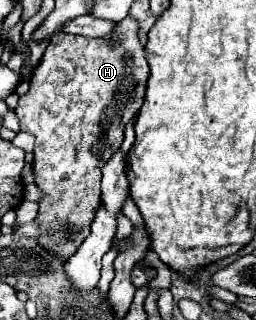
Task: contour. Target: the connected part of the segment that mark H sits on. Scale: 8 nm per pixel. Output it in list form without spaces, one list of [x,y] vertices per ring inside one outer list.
[[[126,17],[116,25],[116,37],[120,43],[108,45],[104,39],[88,39],[80,35],[54,33],[48,41],[48,47],[42,55],[42,61],[30,77],[30,91],[20,97],[16,115],[20,119],[20,131],[28,131],[36,137],[34,143],[34,175],[36,185],[42,189],[44,197],[40,201],[40,213],[36,221],[40,223],[42,235],[40,245],[48,251],[70,257],[78,245],[90,233],[90,223],[94,211],[100,205],[100,179],[102,165],[112,157],[112,153],[122,145],[126,123],[138,115],[146,81],[148,81],[148,61],[144,47],[138,41],[138,23],[132,17]]]

